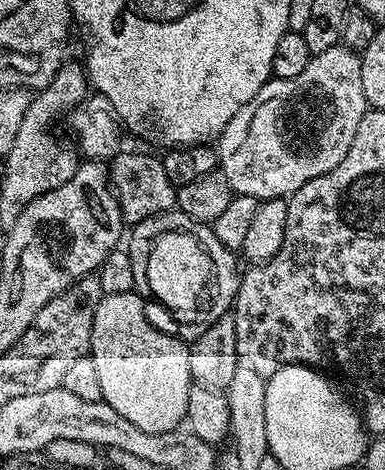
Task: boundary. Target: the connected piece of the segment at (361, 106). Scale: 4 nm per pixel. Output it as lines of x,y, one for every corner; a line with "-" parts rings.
343,44
334,48
326,48
326,52
313,54
310,64
306,64
306,69
303,72
298,72
298,76
294,76
293,78
278,78
273,76
269,78
268,83
256,93
254,100
250,100
244,105
236,113
234,120
230,120
230,124
226,124
226,128
220,133
218,139
219,173
226,176
233,195
254,196
258,200
290,196
298,188
302,188
302,184
314,180
314,176
322,176
326,172
330,172
330,168
334,168
334,164
338,164
342,160
342,156
346,156
346,152
350,152
350,144
354,144
354,132
358,132
358,124
362,124
362,116
369,108
366,96
362,93
362,64
360,63
360,54
357,51
349,50

